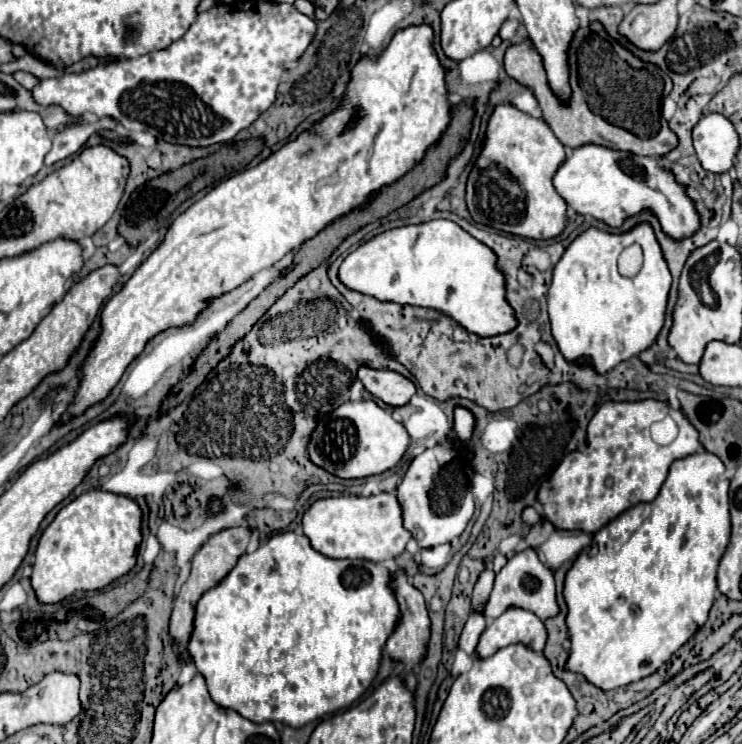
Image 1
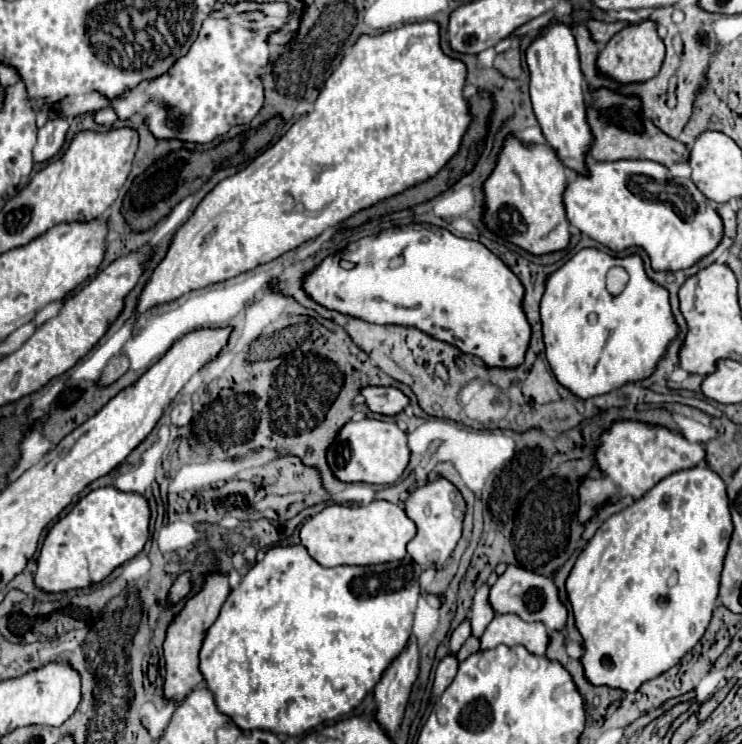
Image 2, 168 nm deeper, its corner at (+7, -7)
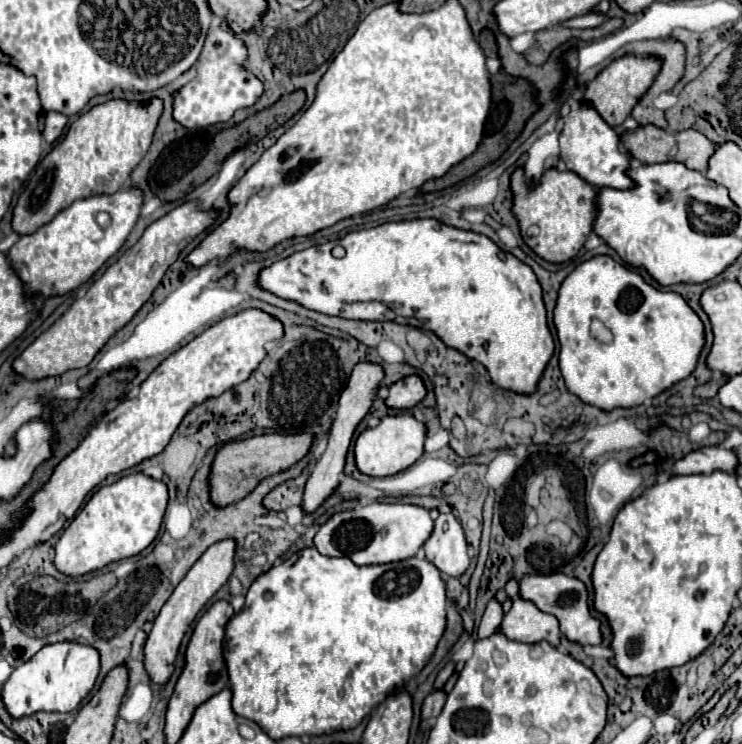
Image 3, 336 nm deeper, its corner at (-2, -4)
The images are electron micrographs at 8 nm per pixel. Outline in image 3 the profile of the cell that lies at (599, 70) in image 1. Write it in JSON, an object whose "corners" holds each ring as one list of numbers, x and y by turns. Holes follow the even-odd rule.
{"corners":[[635,128,633,132,627,132,621,136,625,148,633,154,635,160,643,164,659,164,659,162,681,162,687,168,699,170,701,174,707,172,707,162,715,152,715,144,703,136,701,132,695,130,683,130,683,132,669,132,669,130,659,130,659,128]]}

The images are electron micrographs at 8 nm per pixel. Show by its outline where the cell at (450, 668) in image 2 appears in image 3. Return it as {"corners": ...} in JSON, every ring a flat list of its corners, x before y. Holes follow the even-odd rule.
{"corners":[[437,690,433,694,429,694,421,706,421,724,425,724,429,718,437,718,443,704,445,704,445,692,443,690]]}

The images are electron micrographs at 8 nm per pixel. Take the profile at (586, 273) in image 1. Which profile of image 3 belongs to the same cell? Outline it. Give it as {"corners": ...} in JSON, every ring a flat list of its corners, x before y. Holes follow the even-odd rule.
{"corners":[[595,256,579,264,561,284,553,322,559,338,559,368,569,392,579,396,585,404,601,410,633,408,649,398,669,390,673,384,685,380,697,366,699,354,705,346,705,328,695,310,675,292,657,290,649,286,635,270,615,262,609,256],[599,318,611,332,613,342,601,344,591,338,591,320]]}

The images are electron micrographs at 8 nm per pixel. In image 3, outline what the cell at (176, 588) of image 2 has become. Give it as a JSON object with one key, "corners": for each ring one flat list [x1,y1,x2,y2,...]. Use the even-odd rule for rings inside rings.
{"corners":[[225,538,221,542,215,542,211,548,207,548,207,552,195,562,195,566,187,572,187,576,175,588,175,592,171,594,167,604,161,608,161,612,155,620,155,626,149,634,149,640,145,644,145,670,151,678,151,682,159,684,161,688,169,682,169,678,175,670,173,662,177,658,181,640,183,640,185,632,189,630,191,622,197,618,201,608,215,596,215,592,229,580,229,576,235,568,235,546,237,544,233,538]]}

